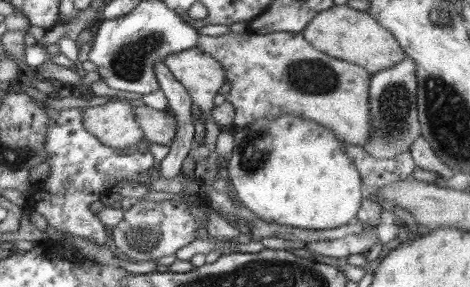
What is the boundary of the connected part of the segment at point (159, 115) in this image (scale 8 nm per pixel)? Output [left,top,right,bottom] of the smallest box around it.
[136,106,177,146]

